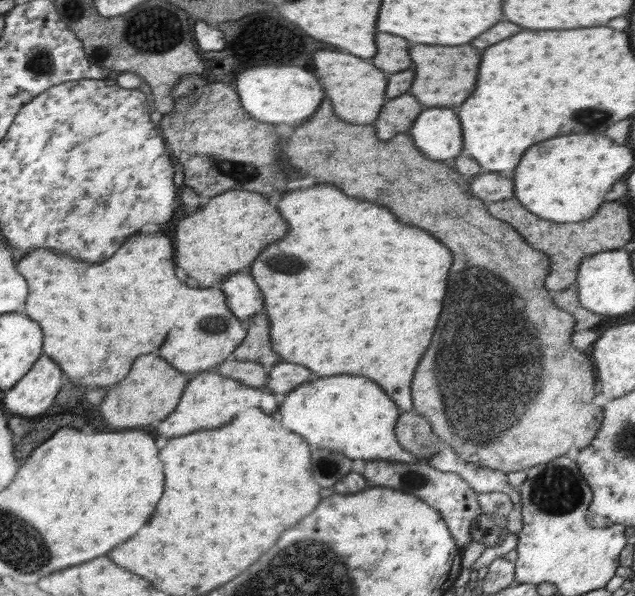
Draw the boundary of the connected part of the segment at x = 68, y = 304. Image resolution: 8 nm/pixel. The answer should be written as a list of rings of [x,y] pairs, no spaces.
[[[133,235],[109,261],[101,265],[79,263],[81,259],[51,253],[47,248],[21,253],[17,269],[29,277],[28,288],[31,290],[29,301],[25,300],[23,314],[33,318],[45,335],[43,355],[55,359],[71,381],[99,387],[119,383],[139,355],[151,353],[161,345],[159,355],[183,373],[211,371],[230,359],[247,335],[247,323],[231,313],[227,307],[227,296],[218,285],[193,289],[183,285],[175,277],[173,253],[173,241],[165,235]]]

